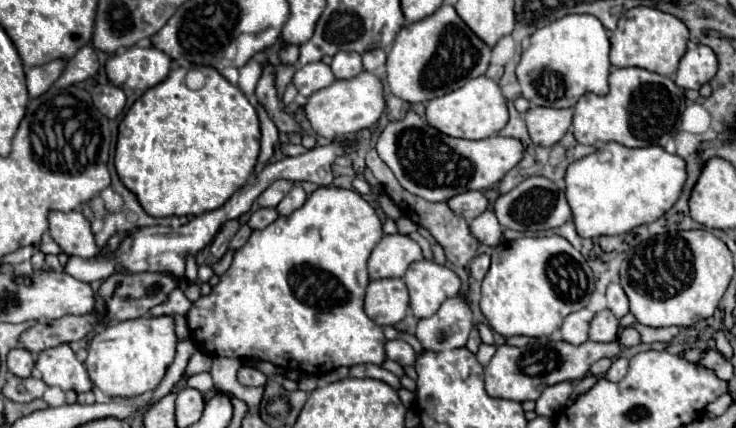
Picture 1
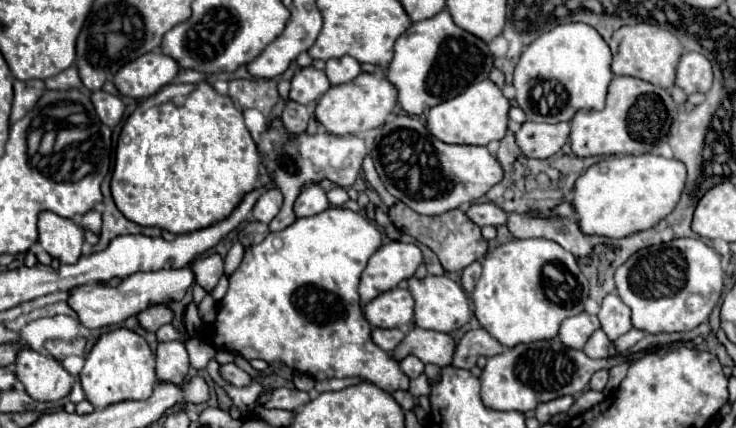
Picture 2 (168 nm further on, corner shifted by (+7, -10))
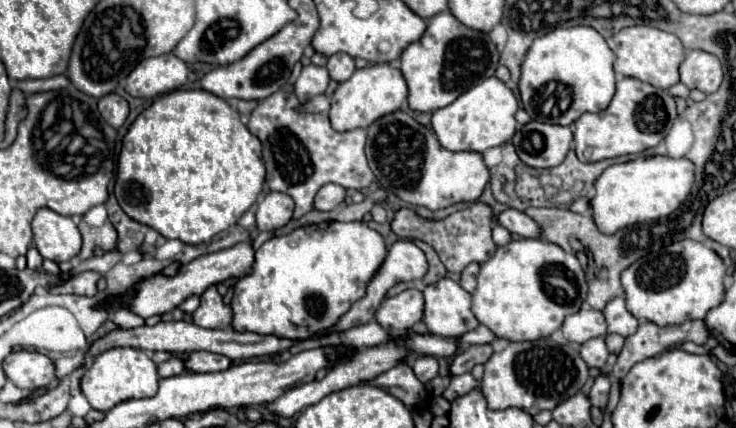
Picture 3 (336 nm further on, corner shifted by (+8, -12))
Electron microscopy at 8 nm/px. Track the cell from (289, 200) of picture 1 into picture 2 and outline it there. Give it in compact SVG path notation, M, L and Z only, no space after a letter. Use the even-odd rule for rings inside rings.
M317 184L309 186L307 190L301 192L301 196L295 202L295 214L297 216L313 216L323 210L327 210L331 204L327 200L327 192Z

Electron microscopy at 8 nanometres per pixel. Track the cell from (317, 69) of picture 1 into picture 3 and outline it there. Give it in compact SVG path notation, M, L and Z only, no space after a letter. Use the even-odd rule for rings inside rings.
M306 66L302 68L302 74L298 76L298 80L294 82L294 94L298 96L298 100L302 104L306 104L308 100L312 100L318 94L324 94L324 90L328 88L328 70L322 66Z

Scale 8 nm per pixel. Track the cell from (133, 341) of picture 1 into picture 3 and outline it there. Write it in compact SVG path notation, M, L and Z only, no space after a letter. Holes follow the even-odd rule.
M110 348L102 352L82 376L82 394L88 398L90 406L100 412L108 412L114 404L130 398L150 398L158 392L158 372L156 364L140 348Z

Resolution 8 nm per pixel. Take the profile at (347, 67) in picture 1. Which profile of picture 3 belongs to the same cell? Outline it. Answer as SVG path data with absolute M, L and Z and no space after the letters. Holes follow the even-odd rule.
M344 52L334 54L334 56L328 58L326 70L328 70L328 74L330 74L330 78L332 78L334 82L344 82L344 80L348 80L348 78L354 74L354 70L356 70L354 58L348 56L348 54L344 54Z

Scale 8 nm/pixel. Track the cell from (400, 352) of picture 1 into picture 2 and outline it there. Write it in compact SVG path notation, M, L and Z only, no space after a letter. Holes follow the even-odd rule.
M407 356L405 360L399 362L399 366L401 366L401 370L403 370L409 378L417 378L417 376L423 374L423 370L425 370L425 364L423 364L419 358L415 358L415 356Z

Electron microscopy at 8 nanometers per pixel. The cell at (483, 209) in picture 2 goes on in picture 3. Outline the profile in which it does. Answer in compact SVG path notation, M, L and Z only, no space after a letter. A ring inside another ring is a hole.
M506 208L496 216L498 224L504 226L512 236L522 236L522 238L538 238L540 236L540 226L528 218L524 212Z

